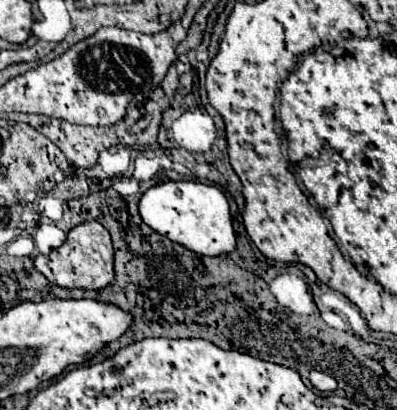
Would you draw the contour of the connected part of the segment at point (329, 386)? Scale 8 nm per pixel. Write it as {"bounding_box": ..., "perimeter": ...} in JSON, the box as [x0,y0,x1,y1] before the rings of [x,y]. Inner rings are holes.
{"bounding_box":[310,371,336,393],"perimeter":[[[312,371],[312,373],[310,373],[310,381],[312,381],[314,387],[318,387],[318,389],[324,391],[324,393],[336,389],[336,381],[334,381],[330,375],[322,373],[322,371]]]}

